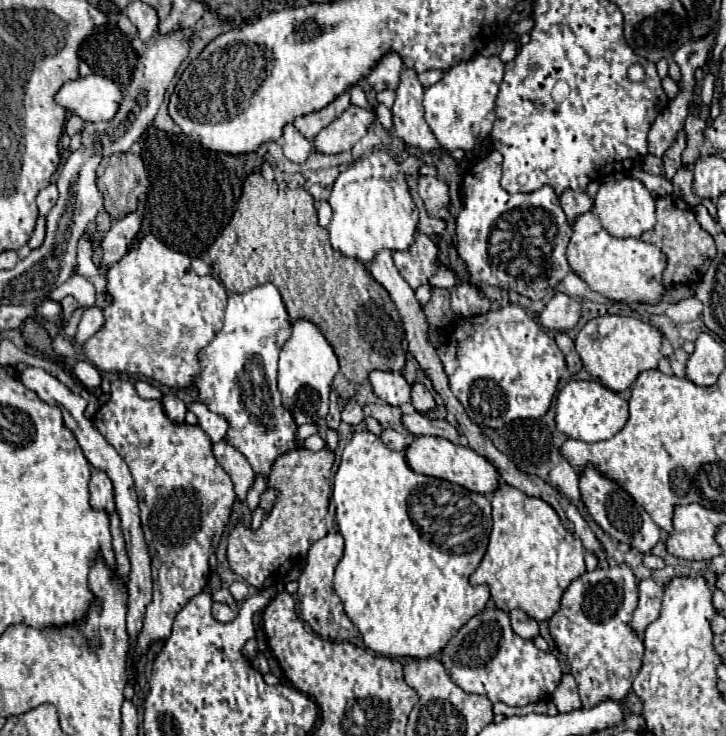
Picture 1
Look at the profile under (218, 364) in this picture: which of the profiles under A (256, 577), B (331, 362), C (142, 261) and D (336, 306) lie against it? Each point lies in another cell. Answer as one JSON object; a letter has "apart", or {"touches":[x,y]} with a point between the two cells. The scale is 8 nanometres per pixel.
{"A":{"touches":[278,457]},"B":{"touches":[276,380]},"C":{"touches":[209,342]},"D":{"touches":[275,287]}}

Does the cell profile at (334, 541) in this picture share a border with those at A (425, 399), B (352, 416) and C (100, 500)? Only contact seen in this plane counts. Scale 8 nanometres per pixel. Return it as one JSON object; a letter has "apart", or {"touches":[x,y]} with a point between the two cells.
{"A":"apart","B":"apart","C":"apart"}

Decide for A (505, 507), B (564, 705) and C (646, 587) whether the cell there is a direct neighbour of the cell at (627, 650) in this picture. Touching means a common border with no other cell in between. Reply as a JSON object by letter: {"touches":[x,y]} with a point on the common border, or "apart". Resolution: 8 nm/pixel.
{"A":{"touches":[563,594]},"B":{"touches":[577,689]},"C":{"touches":[634,609]}}

